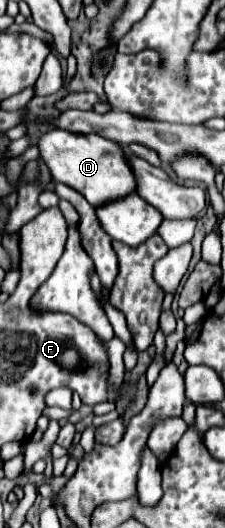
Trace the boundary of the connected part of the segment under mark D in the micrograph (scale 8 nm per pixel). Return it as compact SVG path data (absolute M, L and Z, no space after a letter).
M53 129L39 139L37 147L41 149L41 159L49 167L53 181L61 181L77 189L81 195L85 193L85 199L93 207L101 207L131 193L137 193L135 173L127 163L125 149L117 141L111 141L101 135L81 135L63 129Z

